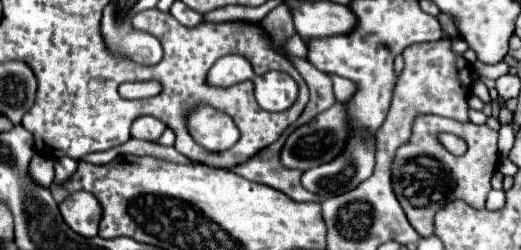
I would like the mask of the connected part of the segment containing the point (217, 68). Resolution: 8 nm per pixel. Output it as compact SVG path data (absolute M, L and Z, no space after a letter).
M225 55L217 59L207 75L207 83L213 87L231 87L247 79L253 79L253 69L241 55Z

